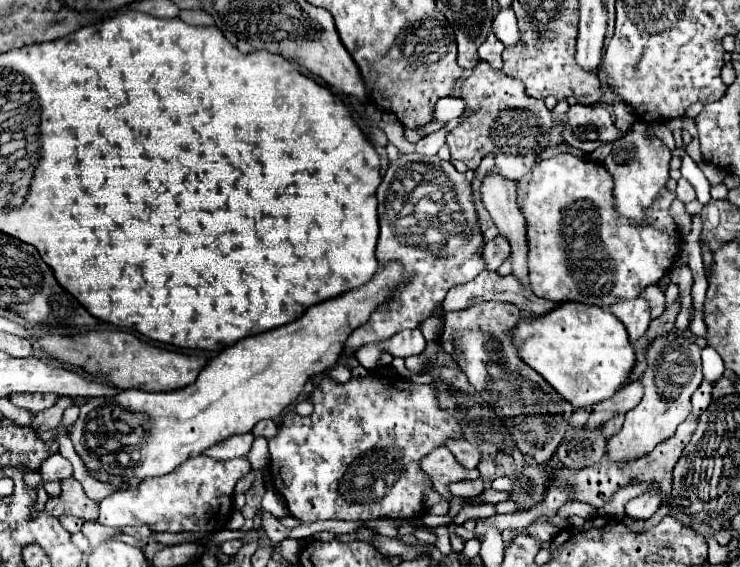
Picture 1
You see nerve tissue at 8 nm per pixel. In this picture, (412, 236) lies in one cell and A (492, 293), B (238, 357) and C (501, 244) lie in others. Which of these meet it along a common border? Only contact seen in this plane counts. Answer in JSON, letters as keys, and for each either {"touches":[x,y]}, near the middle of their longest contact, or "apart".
{"A":{"touches":[461,284]},"B":{"touches":[378,303]},"C":{"touches":[482,256]}}

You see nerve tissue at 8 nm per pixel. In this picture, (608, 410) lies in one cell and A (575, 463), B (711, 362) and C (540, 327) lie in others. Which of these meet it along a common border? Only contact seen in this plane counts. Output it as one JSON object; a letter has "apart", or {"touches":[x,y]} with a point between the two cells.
{"A":{"touches":[593,429]},"B":"apart","C":{"touches":[611,396]}}

